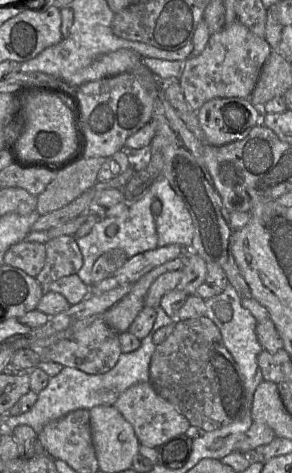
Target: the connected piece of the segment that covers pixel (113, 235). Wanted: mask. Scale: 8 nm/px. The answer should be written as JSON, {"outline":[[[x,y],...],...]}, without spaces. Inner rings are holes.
{"outline":[[[159,177],[151,183],[143,196],[129,205],[126,216],[104,218],[97,222],[87,235],[76,238],[83,256],[83,265],[77,275],[91,288],[94,285],[91,277],[92,267],[103,253],[112,249],[122,249],[128,258],[131,258],[159,246],[175,244],[190,248],[194,232],[193,221],[185,203],[172,189],[168,180]],[[155,199],[162,202],[162,211],[156,217],[151,211]]]}

